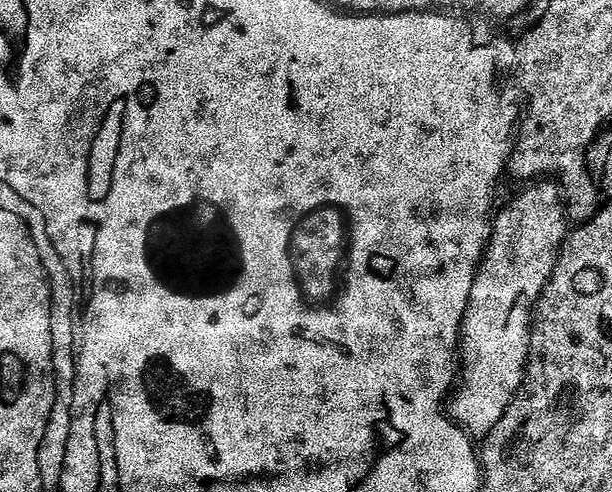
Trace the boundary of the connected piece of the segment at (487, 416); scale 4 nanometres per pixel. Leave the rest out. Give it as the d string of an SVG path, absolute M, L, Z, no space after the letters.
M539 180L528 186L531 187L521 191L500 214L498 211L494 215L491 240L475 274L473 292L469 292L461 339L461 384L456 385L450 395L449 413L475 440L482 440L489 432L493 432L501 416L505 416L512 398L523 387L527 357L531 351L533 311L551 279L555 260L569 233L569 215L558 181Z

